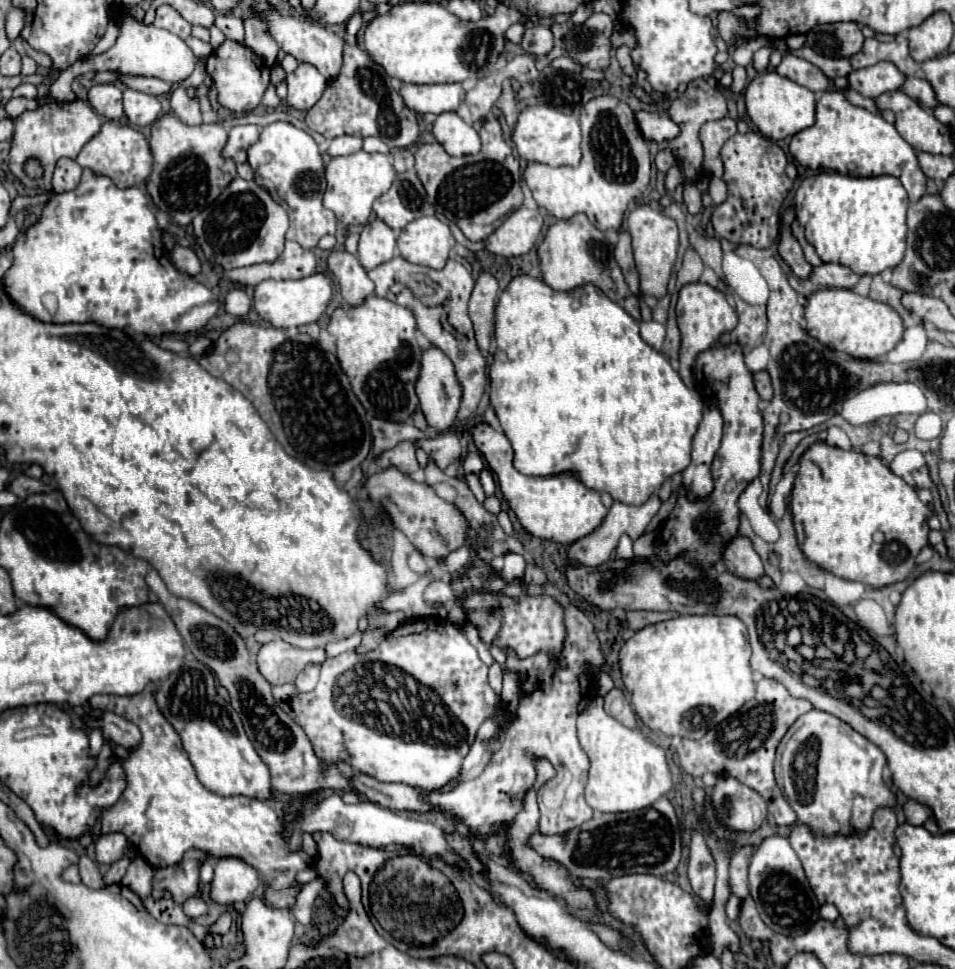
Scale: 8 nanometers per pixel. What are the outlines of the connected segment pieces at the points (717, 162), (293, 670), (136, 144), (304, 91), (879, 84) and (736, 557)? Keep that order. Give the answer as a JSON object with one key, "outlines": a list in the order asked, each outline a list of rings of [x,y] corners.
{"outlines":[[[[731,117],[719,119],[719,121],[709,121],[701,127],[701,143],[703,143],[703,153],[705,153],[705,171],[709,171],[715,177],[723,175],[723,163],[719,157],[719,151],[727,139],[731,139],[737,133],[737,125]]],[[[275,639],[271,643],[261,645],[257,653],[257,667],[271,685],[283,685],[293,683],[307,663],[323,663],[325,659],[327,653],[323,647],[305,651],[285,643],[283,639]]],[[[105,121],[101,125],[101,131],[93,139],[89,139],[89,143],[85,143],[85,147],[81,149],[81,153],[77,155],[77,163],[95,173],[111,177],[117,187],[131,187],[147,181],[147,177],[151,175],[153,157],[149,141],[139,129],[123,125],[119,121]]],[[[299,63],[299,67],[287,75],[287,103],[293,109],[311,109],[323,95],[327,79],[309,63]]],[[[881,61],[873,67],[853,71],[847,79],[849,79],[851,89],[855,89],[857,93],[861,93],[865,97],[875,99],[877,95],[881,95],[885,91],[901,89],[907,77],[897,69],[895,63]]],[[[737,535],[735,539],[731,539],[725,545],[723,563],[725,563],[727,571],[731,571],[733,575],[739,575],[743,579],[757,581],[763,575],[763,563],[761,563],[759,555],[755,553],[753,543],[743,535]]]]}

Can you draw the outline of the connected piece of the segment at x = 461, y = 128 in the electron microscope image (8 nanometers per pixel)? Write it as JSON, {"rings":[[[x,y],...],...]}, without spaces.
{"rings":[[[453,111],[437,115],[431,131],[435,139],[445,147],[445,151],[453,157],[475,155],[481,149],[477,131]]]}

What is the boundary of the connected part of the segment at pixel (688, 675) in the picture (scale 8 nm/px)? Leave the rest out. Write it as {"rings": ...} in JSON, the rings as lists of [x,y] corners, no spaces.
{"rings":[[[681,615],[681,617],[671,619],[671,621],[661,621],[661,623],[647,625],[641,631],[637,631],[631,639],[627,639],[625,645],[619,651],[619,667],[623,663],[623,683],[629,689],[629,701],[633,705],[635,713],[641,715],[641,721],[649,729],[661,731],[667,737],[679,735],[679,737],[689,737],[689,739],[701,739],[709,729],[717,727],[723,719],[727,719],[729,715],[733,715],[735,711],[739,711],[739,707],[745,701],[753,699],[753,695],[755,695],[755,683],[753,683],[753,677],[751,677],[753,671],[751,671],[751,665],[749,665],[749,657],[751,657],[751,647],[749,647],[749,641],[747,641],[747,627],[743,625],[741,619],[731,617],[731,615]]]}

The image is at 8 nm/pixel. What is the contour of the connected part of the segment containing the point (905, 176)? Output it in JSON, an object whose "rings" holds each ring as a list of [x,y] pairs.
{"rings":[[[825,91],[817,99],[813,127],[807,127],[791,137],[789,153],[803,167],[809,167],[813,171],[833,169],[843,175],[871,175],[871,163],[879,175],[879,163],[881,163],[887,175],[893,175],[903,181],[903,185],[911,195],[909,197],[911,203],[917,203],[917,199],[925,195],[925,175],[919,169],[917,153],[897,133],[895,125],[887,123],[875,113],[869,113],[867,109],[851,105],[847,97],[839,91]]]}

